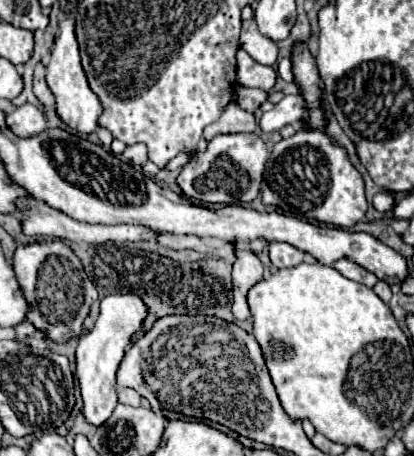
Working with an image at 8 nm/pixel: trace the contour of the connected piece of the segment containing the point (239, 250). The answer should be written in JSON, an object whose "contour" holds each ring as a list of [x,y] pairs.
{"contour":[[[234,247],[234,255],[236,255],[236,261],[234,261],[234,271],[232,271],[232,293],[234,293],[232,313],[236,319],[244,321],[250,317],[246,295],[250,287],[262,281],[264,265],[260,257],[246,247]]]}

